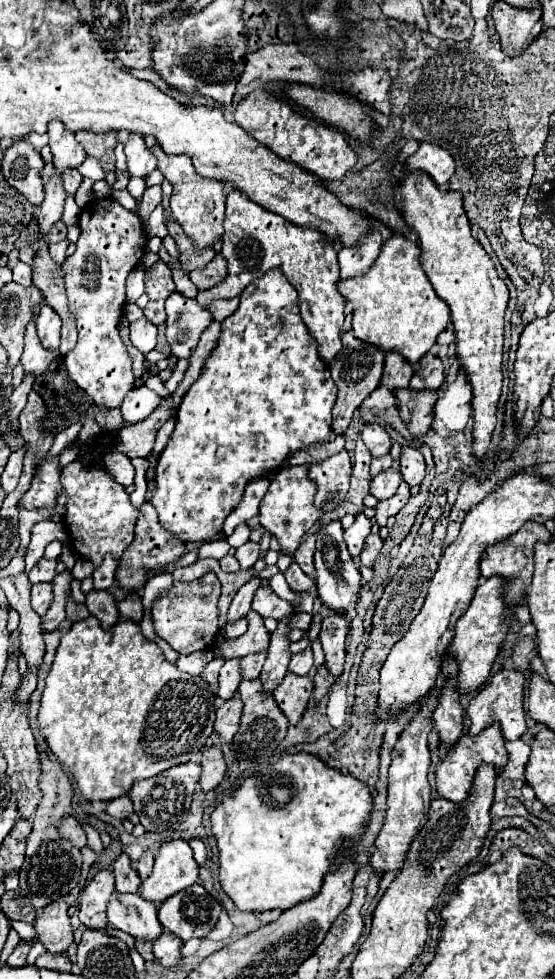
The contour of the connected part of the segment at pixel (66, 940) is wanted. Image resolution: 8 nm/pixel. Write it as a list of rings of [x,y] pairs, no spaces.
[[[55,900],[43,908],[35,920],[35,940],[41,942],[51,953],[62,953],[73,942],[67,910],[69,906],[63,900]]]

